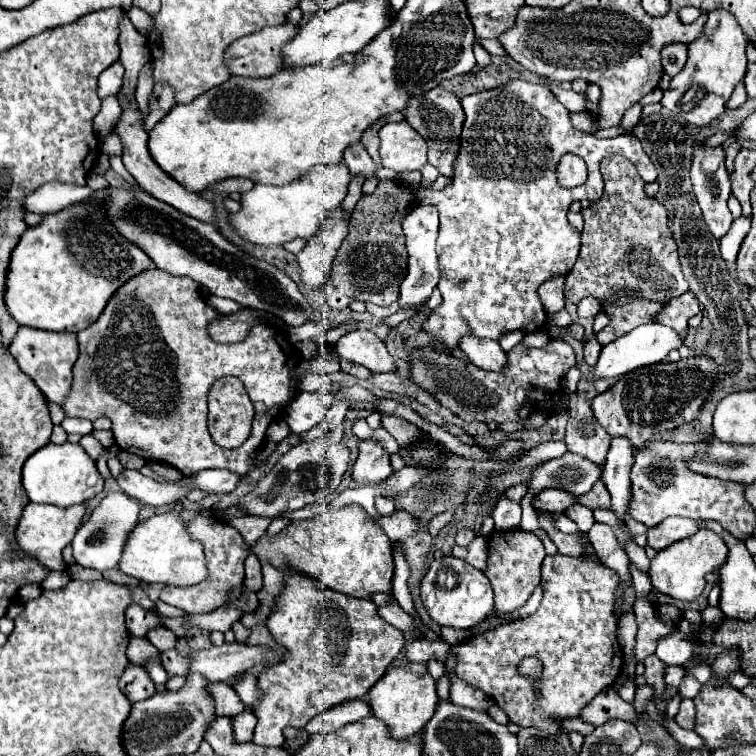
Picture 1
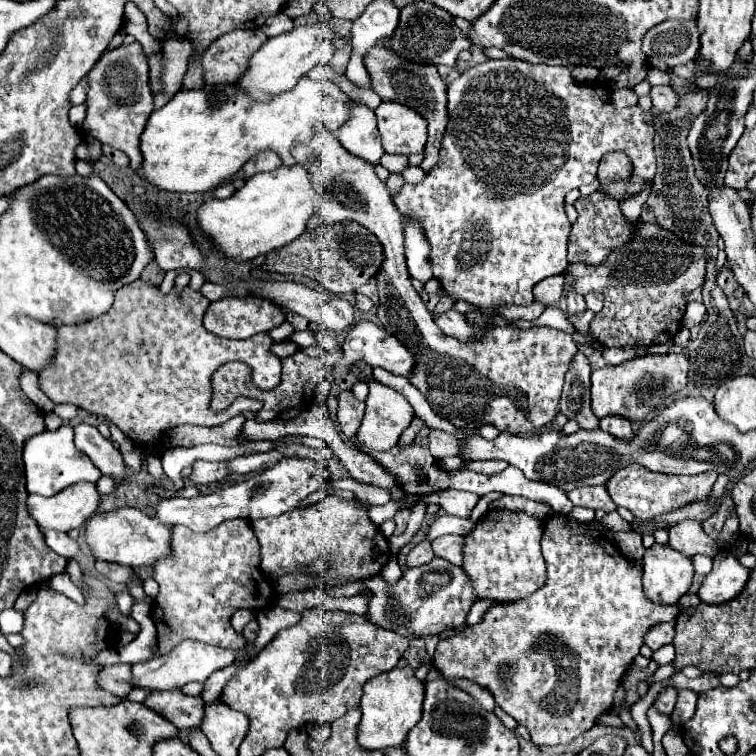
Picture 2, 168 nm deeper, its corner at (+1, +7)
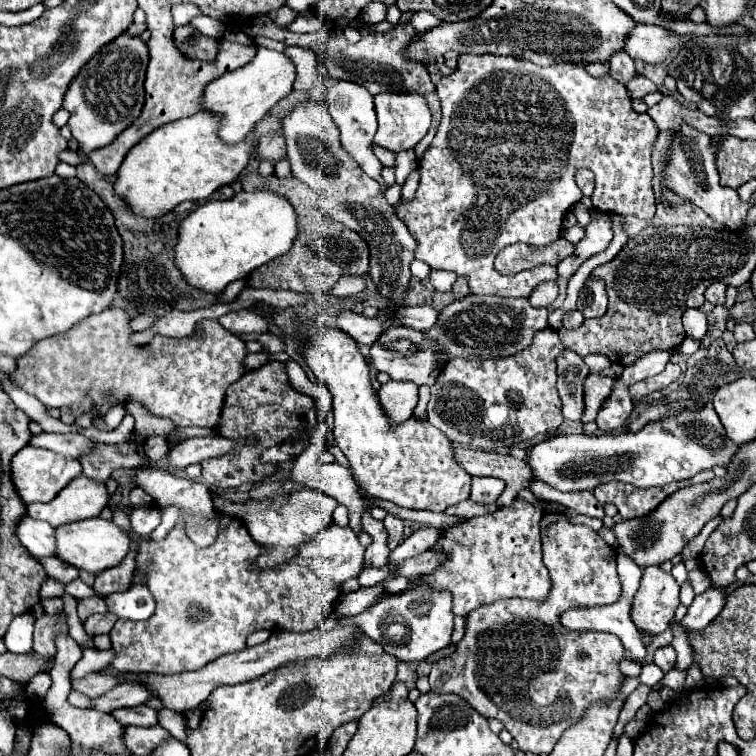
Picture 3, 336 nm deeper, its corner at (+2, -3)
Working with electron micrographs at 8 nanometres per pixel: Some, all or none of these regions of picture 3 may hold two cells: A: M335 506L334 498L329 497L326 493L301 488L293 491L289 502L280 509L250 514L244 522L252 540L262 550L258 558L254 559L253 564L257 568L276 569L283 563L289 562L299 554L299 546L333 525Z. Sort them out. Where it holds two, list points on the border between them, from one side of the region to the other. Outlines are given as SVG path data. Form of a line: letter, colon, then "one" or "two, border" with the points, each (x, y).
A: one

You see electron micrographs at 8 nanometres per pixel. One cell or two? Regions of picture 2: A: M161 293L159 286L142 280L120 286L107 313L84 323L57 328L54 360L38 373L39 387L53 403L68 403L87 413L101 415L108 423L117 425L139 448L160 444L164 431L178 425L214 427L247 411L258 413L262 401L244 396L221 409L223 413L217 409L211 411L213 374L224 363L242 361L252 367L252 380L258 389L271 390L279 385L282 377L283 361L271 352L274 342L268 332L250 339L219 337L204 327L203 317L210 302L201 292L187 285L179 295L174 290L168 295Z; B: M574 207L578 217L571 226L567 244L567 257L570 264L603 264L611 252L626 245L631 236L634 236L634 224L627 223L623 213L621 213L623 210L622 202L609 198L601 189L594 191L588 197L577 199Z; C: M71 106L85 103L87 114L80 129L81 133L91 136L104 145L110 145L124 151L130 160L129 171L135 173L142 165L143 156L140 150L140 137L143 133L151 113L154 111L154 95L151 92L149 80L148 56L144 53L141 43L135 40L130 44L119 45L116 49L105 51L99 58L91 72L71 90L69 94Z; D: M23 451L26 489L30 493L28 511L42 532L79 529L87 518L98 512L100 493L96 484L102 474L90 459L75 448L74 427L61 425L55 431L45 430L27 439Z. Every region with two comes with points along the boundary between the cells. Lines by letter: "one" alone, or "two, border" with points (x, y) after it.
A: one
B: one
C: two, border (85, 76), (88, 89), (84, 102)
D: two, border (95, 484), (81, 480), (51, 496), (30, 494)

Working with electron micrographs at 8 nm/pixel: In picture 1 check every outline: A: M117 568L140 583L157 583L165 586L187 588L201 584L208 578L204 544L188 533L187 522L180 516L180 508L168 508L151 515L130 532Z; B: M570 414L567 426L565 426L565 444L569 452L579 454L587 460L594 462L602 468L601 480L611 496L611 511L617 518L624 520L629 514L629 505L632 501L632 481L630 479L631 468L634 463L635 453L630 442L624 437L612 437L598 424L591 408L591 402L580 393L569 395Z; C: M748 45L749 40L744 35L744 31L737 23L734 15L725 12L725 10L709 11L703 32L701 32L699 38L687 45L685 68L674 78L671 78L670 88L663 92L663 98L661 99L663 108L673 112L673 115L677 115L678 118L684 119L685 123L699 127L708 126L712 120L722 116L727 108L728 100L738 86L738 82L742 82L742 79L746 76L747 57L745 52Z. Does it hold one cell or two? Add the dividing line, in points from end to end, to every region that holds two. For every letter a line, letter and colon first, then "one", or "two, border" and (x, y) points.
A: one
B: two, border (612, 439), (608, 445), (602, 467)
C: one

